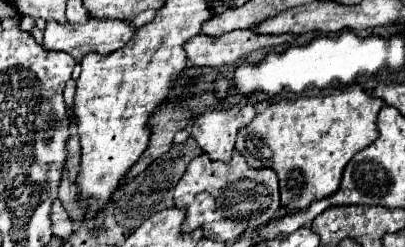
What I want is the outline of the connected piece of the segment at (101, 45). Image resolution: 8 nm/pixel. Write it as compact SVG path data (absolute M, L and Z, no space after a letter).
M93 18L87 24L59 24L59 22L47 22L45 28L45 40L43 46L47 50L63 50L67 54L71 54L77 62L81 62L81 58L87 52L99 52L99 54L109 54L115 52L119 48L123 48L135 34L137 28L131 28L131 24L127 24L127 20L99 20Z

